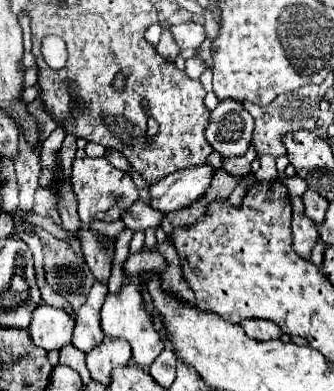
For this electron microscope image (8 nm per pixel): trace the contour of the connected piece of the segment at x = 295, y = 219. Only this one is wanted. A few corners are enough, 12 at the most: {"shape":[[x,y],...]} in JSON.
{"shape":[[292,216],[292,248],[308,260],[316,224],[308,216]]}

